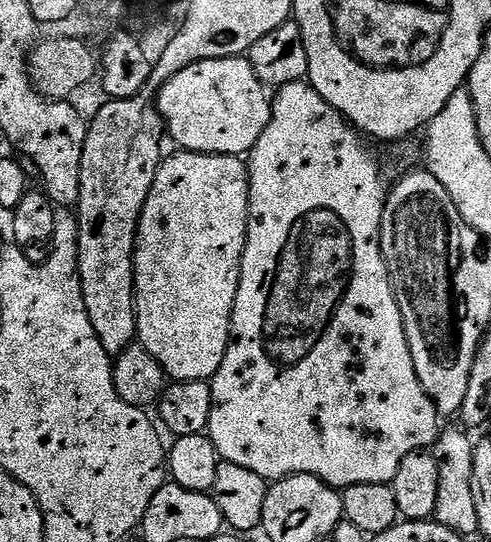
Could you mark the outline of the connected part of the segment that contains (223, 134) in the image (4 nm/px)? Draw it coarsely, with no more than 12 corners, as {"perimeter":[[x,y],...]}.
{"perimeter":[[249,59],[196,62],[156,94],[187,152],[245,157],[271,97]]}

